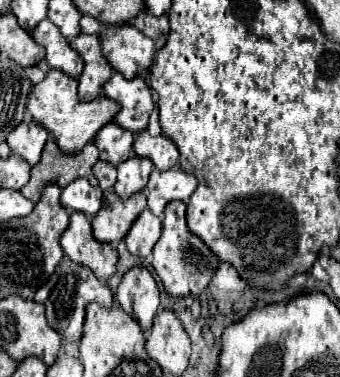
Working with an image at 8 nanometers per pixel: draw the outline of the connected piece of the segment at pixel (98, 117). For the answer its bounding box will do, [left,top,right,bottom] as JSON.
[26,70,120,154]

